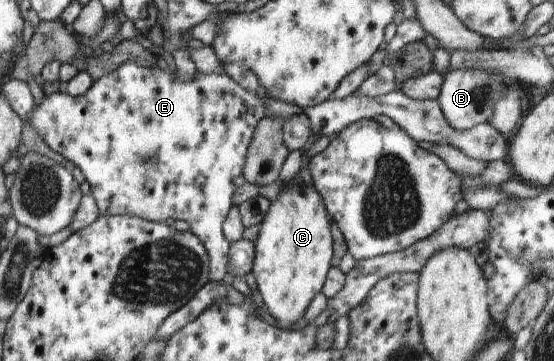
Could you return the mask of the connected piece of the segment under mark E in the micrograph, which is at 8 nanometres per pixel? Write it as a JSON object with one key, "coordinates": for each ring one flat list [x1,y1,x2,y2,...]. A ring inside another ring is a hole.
{"coordinates":[[127,62,118,67,114,72,104,75,98,79,92,88,84,95,73,97,65,92,57,92,45,96,38,104,34,105,30,116,25,122,36,130,38,136,44,139,44,142,52,153,59,154,66,161,74,163,75,167,82,170,86,182,90,184,91,193,96,201,99,215,104,216,137,216,147,221,166,222,167,219,180,220,189,226,193,235,202,241,204,248,209,256,209,280,214,282,223,282,228,278,228,257,230,243,223,235,223,222,226,219,229,209,233,206,233,194,236,189,234,178,241,175,246,153,256,125,263,119,264,109,261,97,258,93,249,92,238,83,235,83,226,73,222,75,210,74,204,75,197,71,197,75,192,80,181,81,175,73,161,71,156,66,141,67,136,62]]}

